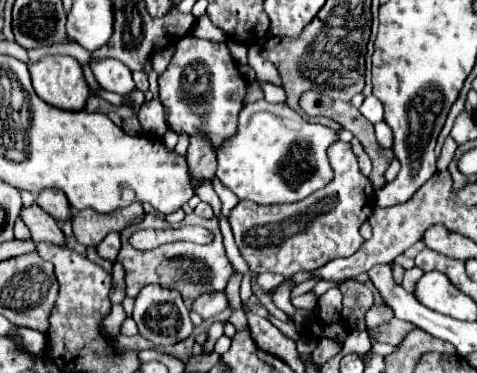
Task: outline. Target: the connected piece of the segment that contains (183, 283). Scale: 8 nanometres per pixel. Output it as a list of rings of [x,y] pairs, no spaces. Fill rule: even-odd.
[[[190,213],[180,223],[170,225],[166,219],[162,219],[158,215],[146,215],[144,221],[126,227],[120,233],[120,237],[122,237],[122,249],[118,253],[118,261],[124,265],[124,271],[126,271],[126,285],[128,285],[126,295],[128,297],[136,297],[142,287],[146,287],[150,283],[158,283],[162,287],[178,289],[184,295],[186,307],[190,309],[194,299],[200,297],[202,293],[224,291],[230,275],[234,273],[234,267],[230,265],[230,261],[228,261],[228,257],[224,253],[224,243],[222,243],[222,233],[220,233],[218,219],[202,219],[202,217],[194,215],[194,213]],[[186,225],[202,225],[202,227],[210,229],[214,233],[214,241],[208,243],[208,245],[196,245],[196,243],[190,243],[190,241],[174,241],[174,243],[162,245],[162,247],[152,249],[152,251],[138,251],[128,241],[130,235],[134,231],[138,231],[138,229],[168,229],[168,227],[170,229],[180,229],[180,227],[186,227]]]

